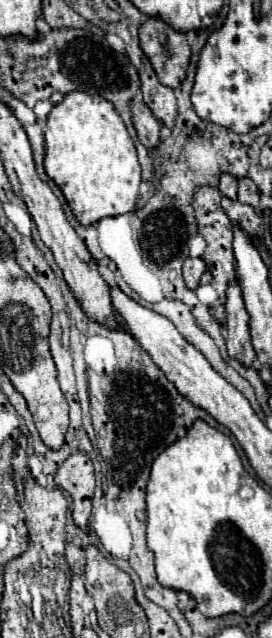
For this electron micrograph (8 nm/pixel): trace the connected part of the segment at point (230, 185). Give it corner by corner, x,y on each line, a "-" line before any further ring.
222,174
220,178
220,194
230,198
230,200
236,200
236,178
230,176
230,174

